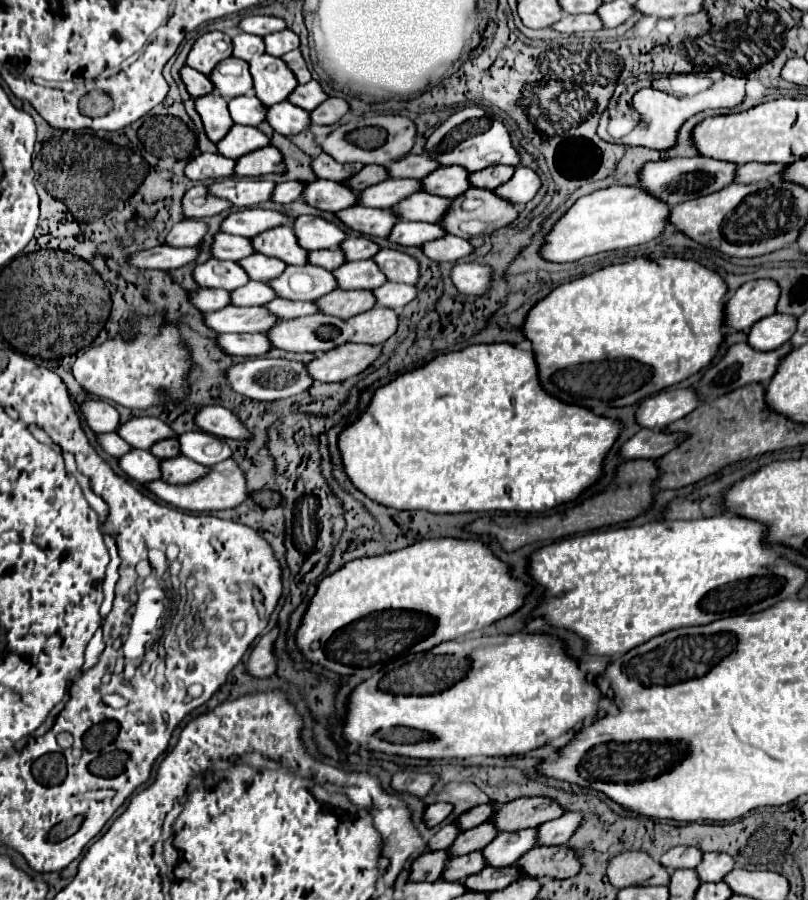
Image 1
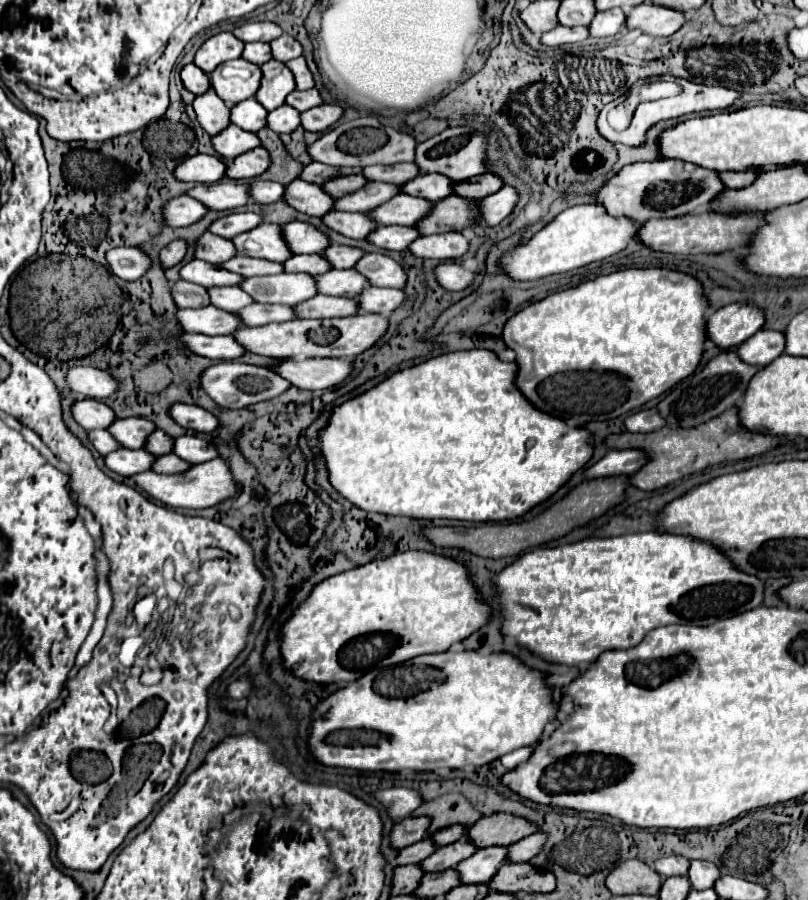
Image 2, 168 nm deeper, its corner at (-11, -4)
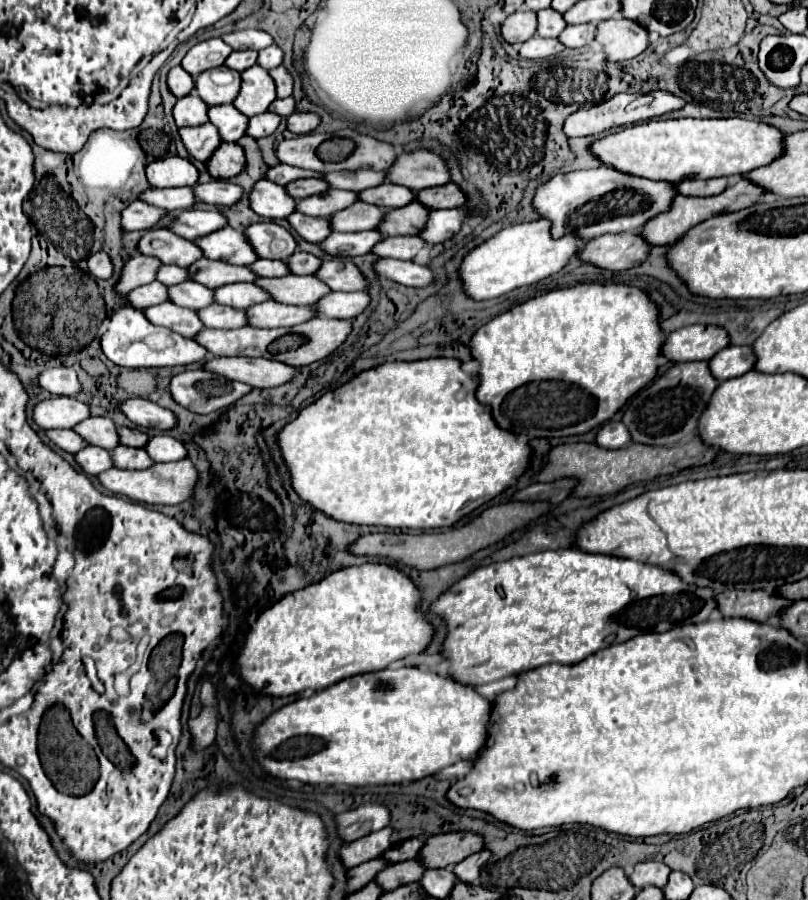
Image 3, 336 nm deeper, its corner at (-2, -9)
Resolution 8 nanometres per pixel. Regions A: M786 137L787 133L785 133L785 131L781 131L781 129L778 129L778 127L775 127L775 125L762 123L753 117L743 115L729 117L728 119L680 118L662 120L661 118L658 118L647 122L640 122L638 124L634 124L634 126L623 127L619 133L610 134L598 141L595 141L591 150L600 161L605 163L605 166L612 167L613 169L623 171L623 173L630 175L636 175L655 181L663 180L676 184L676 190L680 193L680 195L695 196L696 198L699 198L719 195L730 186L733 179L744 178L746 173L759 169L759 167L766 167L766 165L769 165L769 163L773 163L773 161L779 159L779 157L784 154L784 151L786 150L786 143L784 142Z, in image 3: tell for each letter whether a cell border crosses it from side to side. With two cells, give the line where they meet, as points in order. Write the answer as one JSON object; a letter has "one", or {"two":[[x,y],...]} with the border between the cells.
{"A":{"two":[[731,180],[728,177],[687,178],[680,180],[676,184]]}}

